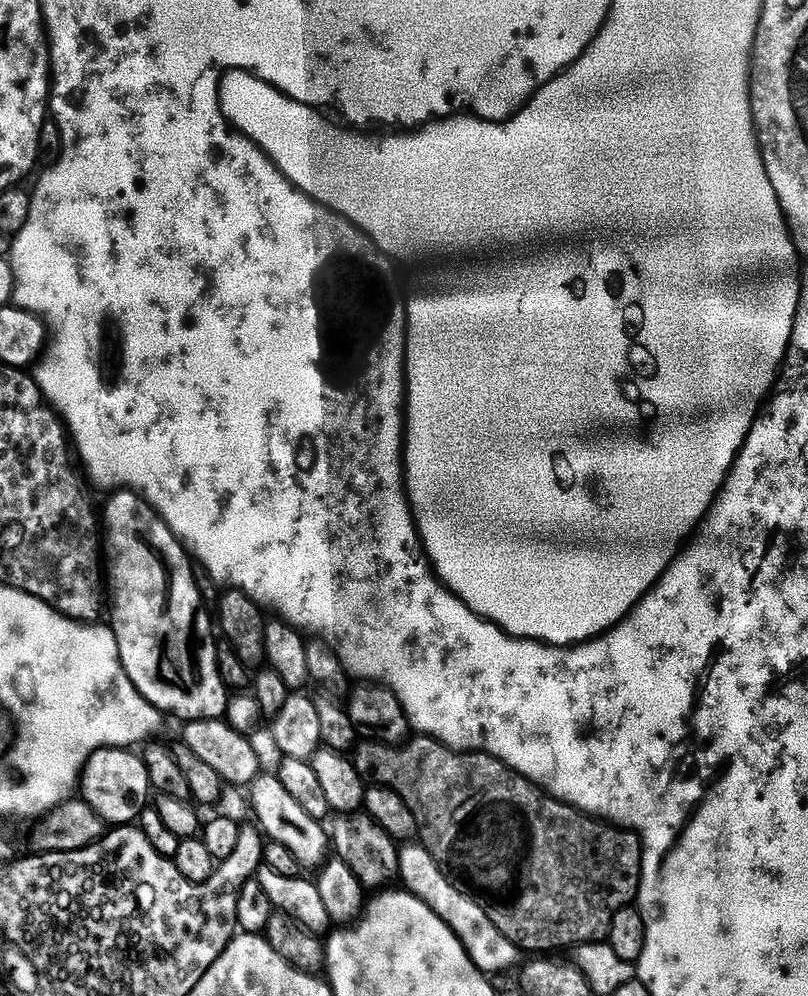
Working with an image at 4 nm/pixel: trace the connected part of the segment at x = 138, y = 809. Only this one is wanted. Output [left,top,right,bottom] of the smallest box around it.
[78,748,154,826]

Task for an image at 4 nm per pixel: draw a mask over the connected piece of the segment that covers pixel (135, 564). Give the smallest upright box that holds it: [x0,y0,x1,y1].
[102,490,230,722]

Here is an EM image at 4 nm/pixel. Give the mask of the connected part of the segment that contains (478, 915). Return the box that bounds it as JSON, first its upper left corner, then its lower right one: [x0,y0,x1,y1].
[398,842,522,974]

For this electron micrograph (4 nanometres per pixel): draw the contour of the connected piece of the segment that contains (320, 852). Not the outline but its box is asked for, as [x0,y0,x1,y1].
[250,774,330,870]

